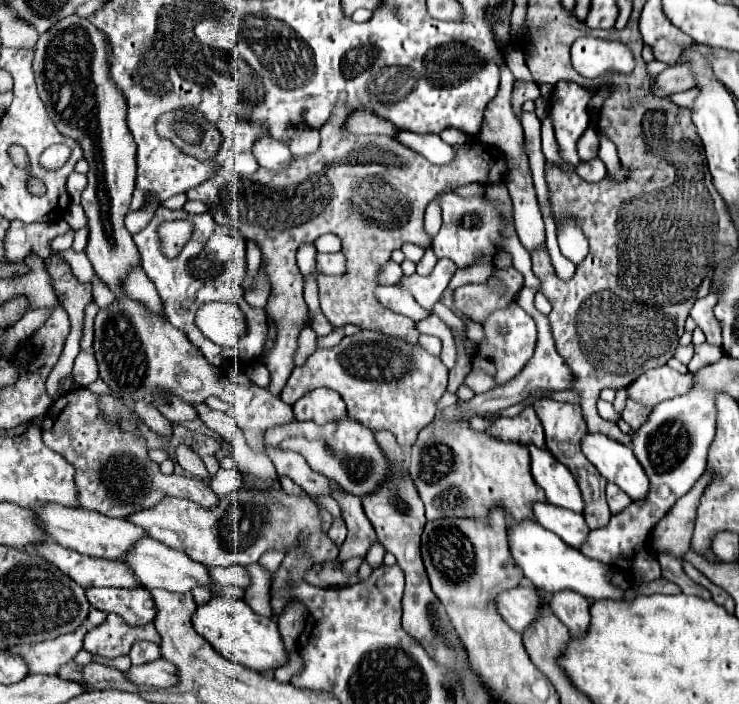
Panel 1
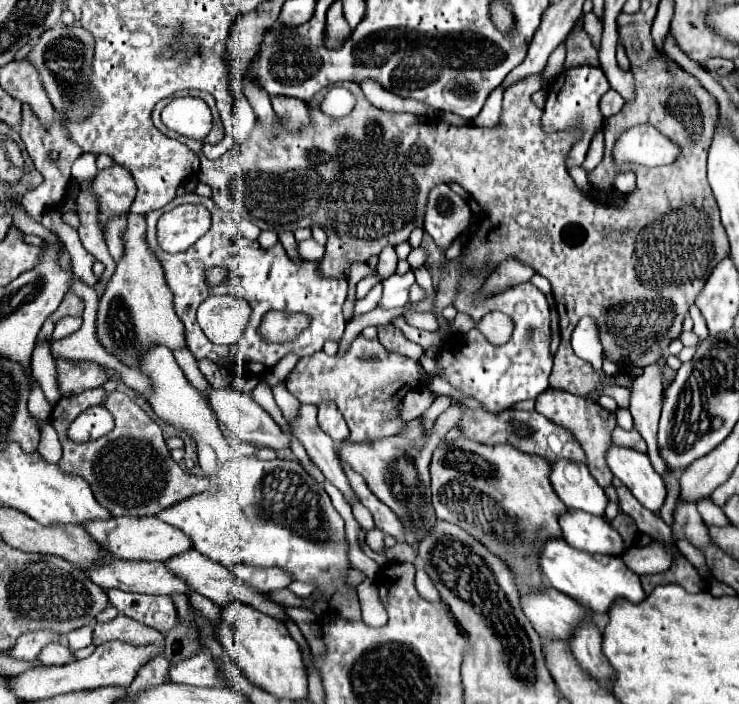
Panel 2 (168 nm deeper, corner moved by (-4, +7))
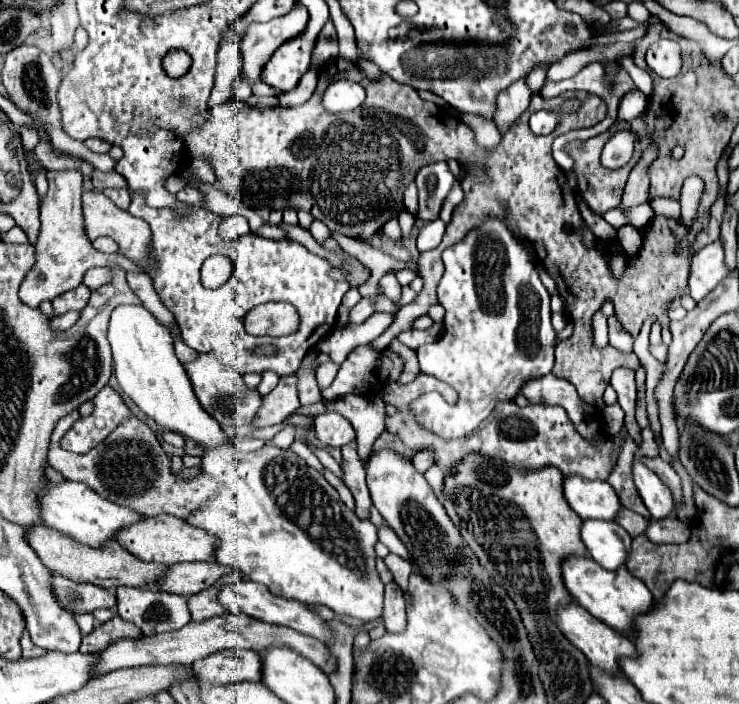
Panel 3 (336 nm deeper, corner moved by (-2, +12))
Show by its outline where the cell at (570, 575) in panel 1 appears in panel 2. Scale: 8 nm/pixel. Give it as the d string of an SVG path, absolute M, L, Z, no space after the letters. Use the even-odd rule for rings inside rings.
M549 537L539 551L539 569L543 581L575 601L591 607L595 613L605 613L613 599L623 597L627 601L641 601L645 597L639 575L631 573L621 557L583 553L563 541L563 537Z

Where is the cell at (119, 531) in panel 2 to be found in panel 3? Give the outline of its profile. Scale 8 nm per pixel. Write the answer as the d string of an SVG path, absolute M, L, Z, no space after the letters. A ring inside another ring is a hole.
M161 514L153 518L143 518L141 522L125 528L119 534L119 544L143 562L159 562L165 566L179 562L211 562L215 558L217 538L209 536L203 528L187 524L183 518Z

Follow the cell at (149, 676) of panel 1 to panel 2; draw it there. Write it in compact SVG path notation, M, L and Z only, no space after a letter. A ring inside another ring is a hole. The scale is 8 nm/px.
M199 653L195 657L171 663L167 679L171 683L185 683L195 687L223 685L223 679L219 677L219 665L211 659L209 653Z

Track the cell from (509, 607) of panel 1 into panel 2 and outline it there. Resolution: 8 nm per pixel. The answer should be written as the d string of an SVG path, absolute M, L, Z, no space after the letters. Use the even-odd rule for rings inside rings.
M551 587L537 591L527 589L519 601L525 617L543 639L569 639L583 617L583 607L575 599Z

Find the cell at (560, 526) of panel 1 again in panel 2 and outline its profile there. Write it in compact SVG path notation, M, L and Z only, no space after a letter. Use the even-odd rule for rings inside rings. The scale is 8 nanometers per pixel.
M569 509L559 515L559 525L563 539L575 549L603 555L621 555L623 541L603 517L591 517L591 513L571 513Z

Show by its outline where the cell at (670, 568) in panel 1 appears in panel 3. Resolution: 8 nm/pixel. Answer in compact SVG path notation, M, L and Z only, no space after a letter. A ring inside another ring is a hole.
M619 456L617 460L617 468L611 472L611 476L607 478L607 482L615 488L617 496L621 498L623 506L639 512L641 516L649 518L649 512L645 508L645 504L641 504L641 496L637 496L637 488L633 488L633 474L631 474L631 464L625 460L625 456Z

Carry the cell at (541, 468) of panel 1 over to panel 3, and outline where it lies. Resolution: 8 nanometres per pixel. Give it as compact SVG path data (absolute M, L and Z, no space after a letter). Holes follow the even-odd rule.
M581 476L565 478L565 500L583 520L613 522L623 508L609 482L583 480Z

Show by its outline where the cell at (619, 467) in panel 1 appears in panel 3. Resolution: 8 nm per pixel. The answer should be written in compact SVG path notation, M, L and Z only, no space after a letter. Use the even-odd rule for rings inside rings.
M637 458L633 462L633 478L653 520L663 520L673 514L675 502L673 502L671 490L659 480L655 472L645 468L645 464L641 464Z

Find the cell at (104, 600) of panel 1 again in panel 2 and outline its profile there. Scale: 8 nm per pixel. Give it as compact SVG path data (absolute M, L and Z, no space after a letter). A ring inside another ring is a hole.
M109 589L105 591L107 597L109 597L109 603L113 607L119 609L119 613L135 619L135 621L141 621L161 633L167 633L169 629L173 629L177 625L177 611L175 611L175 605L171 601L171 597L151 597L147 593L123 593L119 589Z

